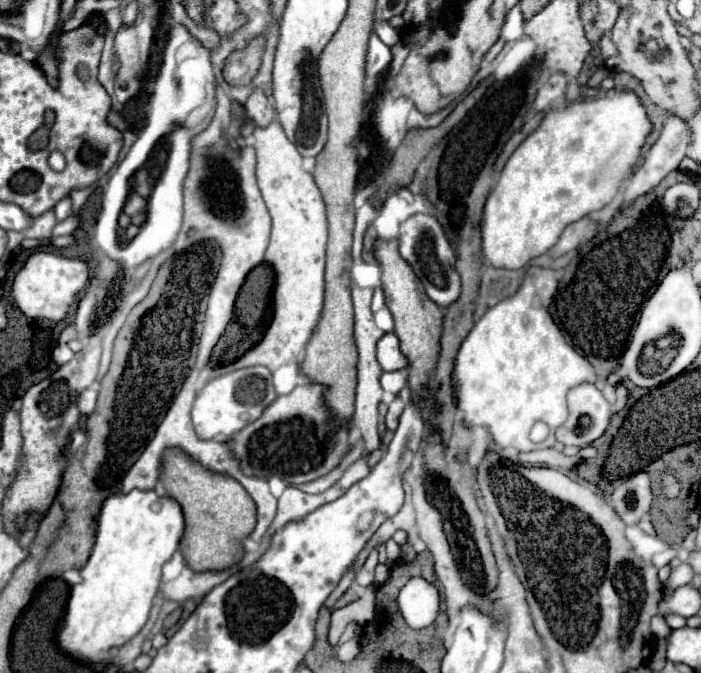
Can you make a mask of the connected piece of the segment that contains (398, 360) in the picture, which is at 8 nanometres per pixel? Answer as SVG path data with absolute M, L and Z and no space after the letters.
M393 332L385 334L379 342L377 342L377 360L381 364L383 370L391 372L391 370L401 370L407 366L407 358L399 348L397 336Z

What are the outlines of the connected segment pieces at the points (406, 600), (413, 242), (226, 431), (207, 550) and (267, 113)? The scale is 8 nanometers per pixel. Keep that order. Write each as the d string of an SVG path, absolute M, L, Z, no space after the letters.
M407 584L397 594L399 610L411 628L427 628L433 624L439 612L437 588L407 588Z
M415 214L401 224L399 252L413 266L415 274L419 276L419 280L423 282L423 286L427 290L427 296L435 304L439 304L441 308L447 308L453 302L457 302L457 298L461 294L461 278L459 278L455 264L453 264L455 254L449 246L447 236L443 234L443 228L439 226L439 222L435 220L433 214Z
M251 366L241 368L229 374L223 374L215 380L211 380L195 398L191 418L195 426L195 434L203 440L219 440L229 438L247 424L255 422L261 412L277 398L271 382L271 372L265 366Z
M167 450L165 452L161 482L165 484L167 494L171 498L175 498L183 510L185 532L179 542L179 550L181 550L187 566L191 566L191 570L227 570L233 564L237 564L243 558L241 540L245 540L251 534L251 530L255 528L255 518L257 518L255 502L243 490L243 486L237 480L233 480L231 476L205 470L203 466L193 462L189 456L185 456L181 450Z
M259 88L245 102L245 110L247 110L247 118L253 120L255 126L259 126L259 128L269 126L275 118L275 110L273 110L271 100Z

